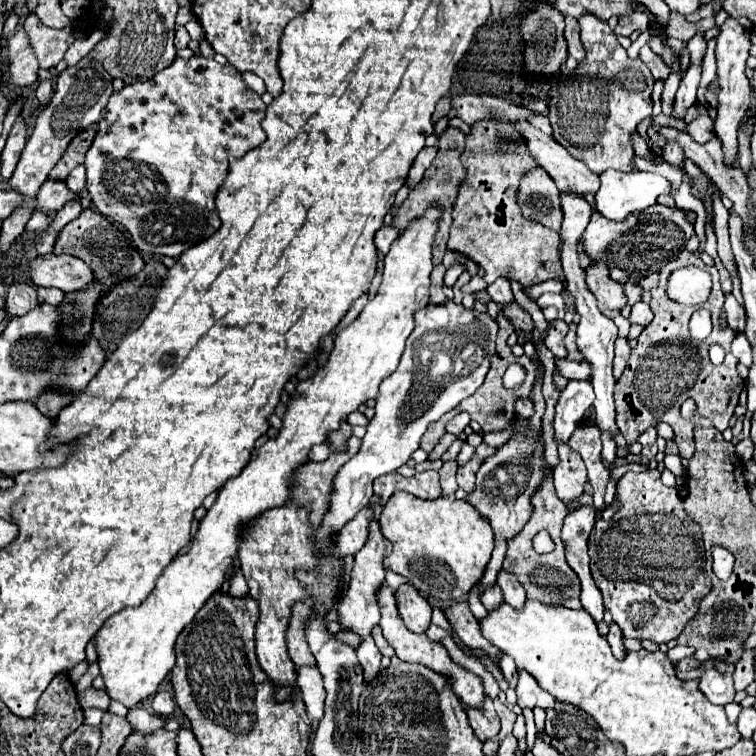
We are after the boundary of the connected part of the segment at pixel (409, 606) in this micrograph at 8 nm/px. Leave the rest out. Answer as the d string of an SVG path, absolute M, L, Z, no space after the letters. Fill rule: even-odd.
M404 584L396 590L396 600L398 600L400 618L404 620L406 628L412 630L414 634L424 634L432 618L430 604L410 584Z

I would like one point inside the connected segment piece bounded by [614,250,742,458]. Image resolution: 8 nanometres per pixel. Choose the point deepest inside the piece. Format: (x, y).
(665, 368)

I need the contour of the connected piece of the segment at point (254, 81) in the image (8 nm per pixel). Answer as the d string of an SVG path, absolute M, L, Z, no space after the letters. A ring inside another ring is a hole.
M245 72L242 74L242 78L244 78L244 81L246 84L248 84L248 87L252 88L252 90L254 90L254 92L256 92L258 95L261 96L266 92L266 86L260 77L250 72Z

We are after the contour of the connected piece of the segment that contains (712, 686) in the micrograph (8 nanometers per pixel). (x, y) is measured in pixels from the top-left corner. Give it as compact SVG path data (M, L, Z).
M708 668L700 674L698 678L698 686L700 692L712 702L712 704L720 704L726 706L728 702L732 702L734 698L734 686L732 686L732 678L726 674L720 674L716 668Z

